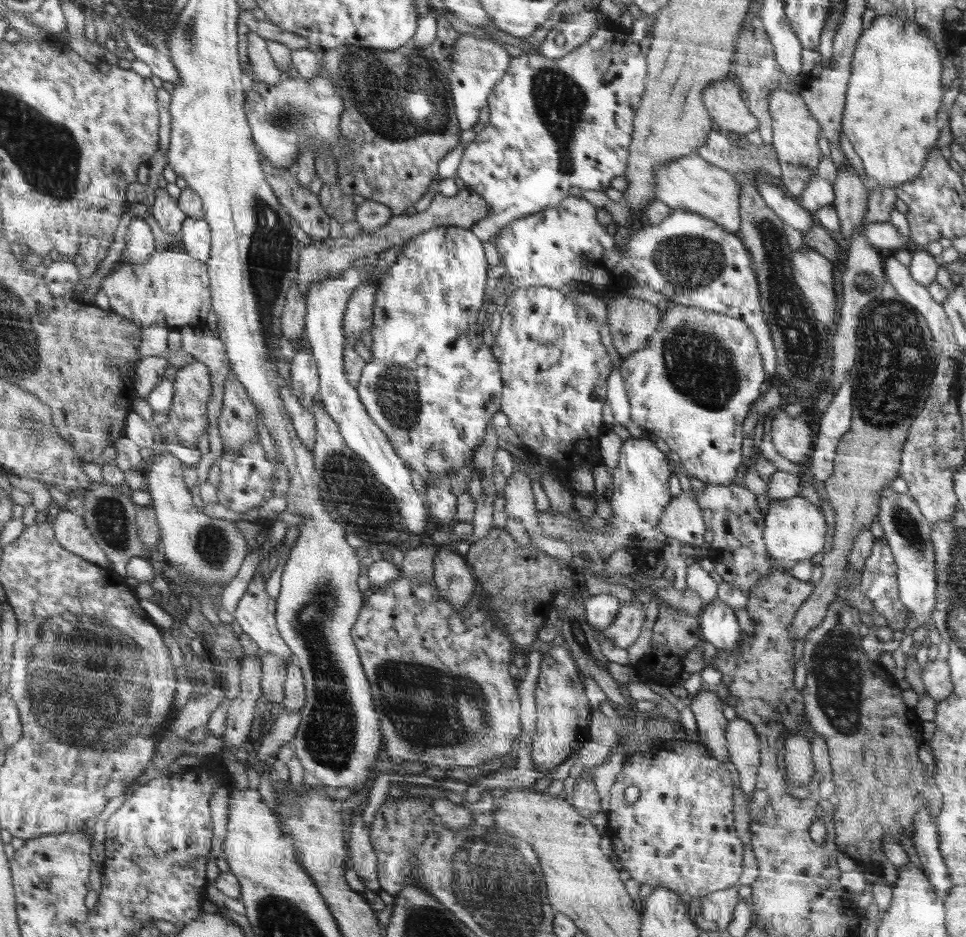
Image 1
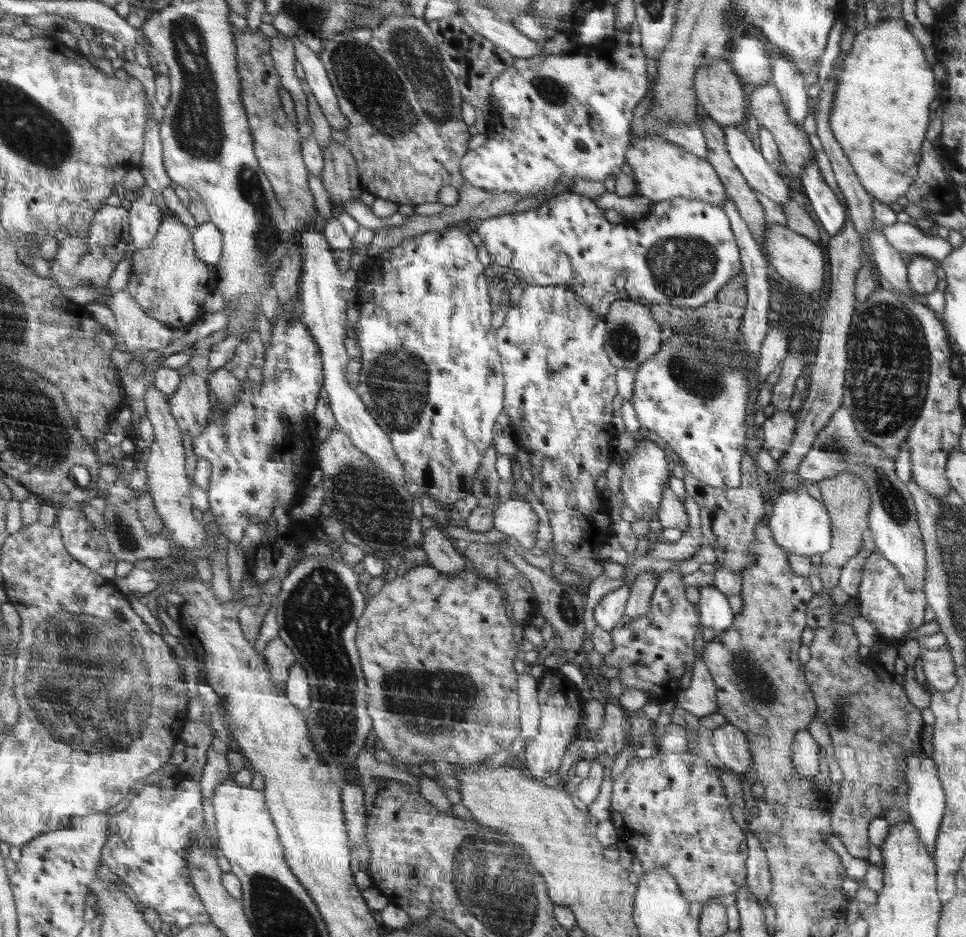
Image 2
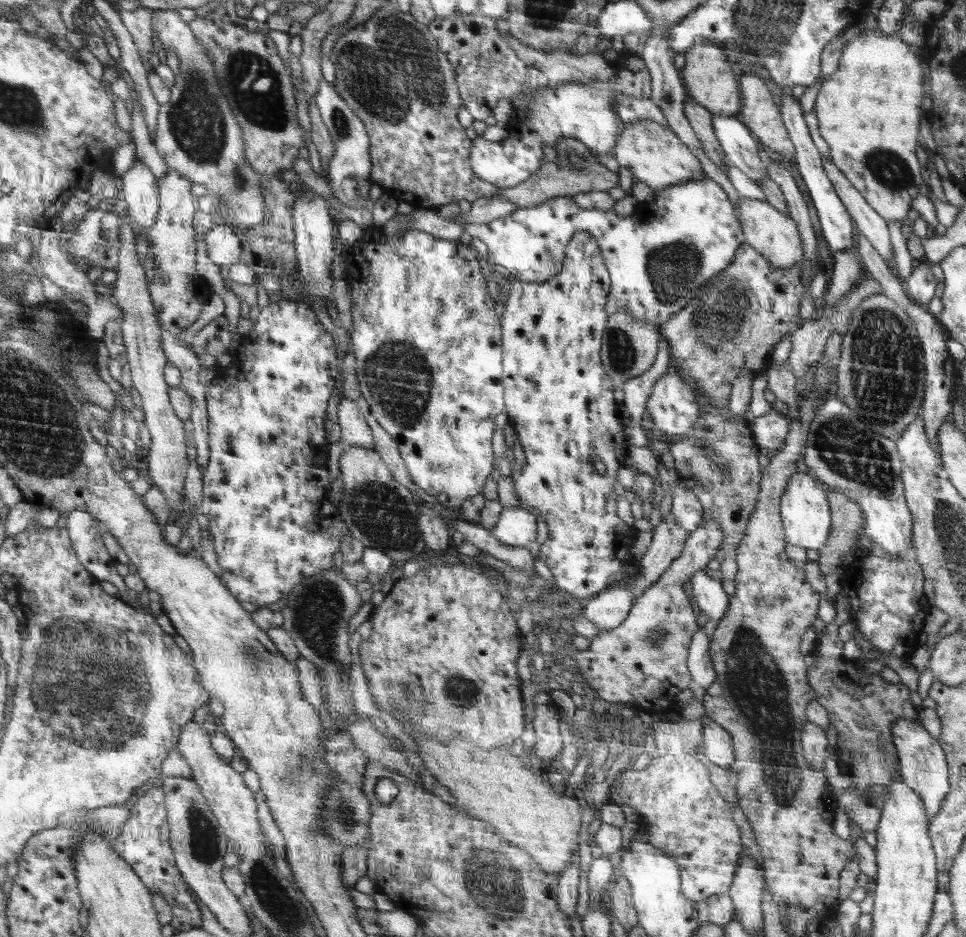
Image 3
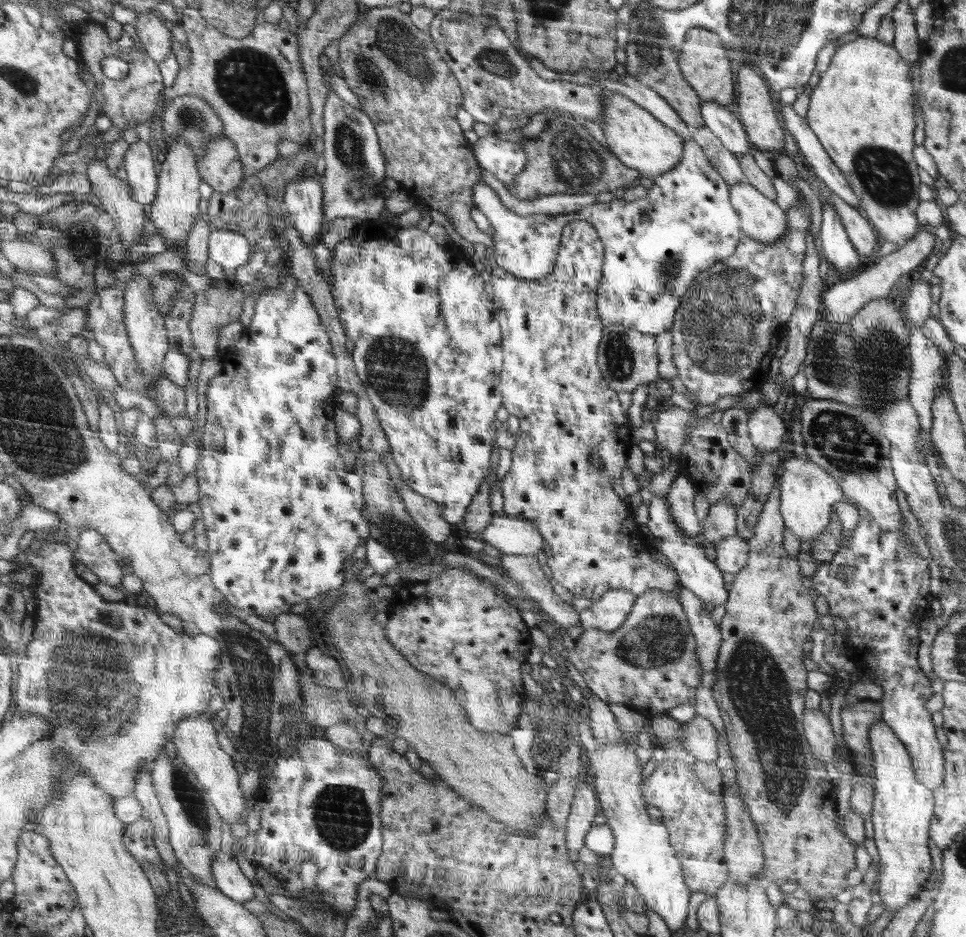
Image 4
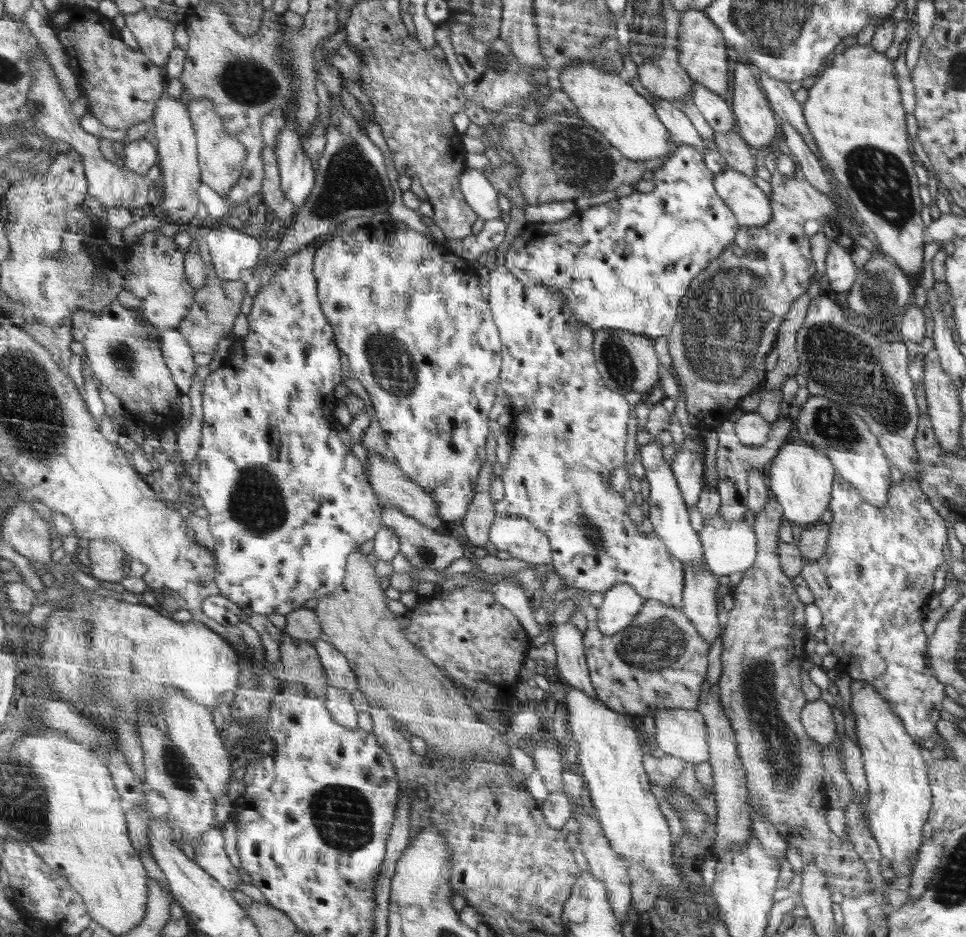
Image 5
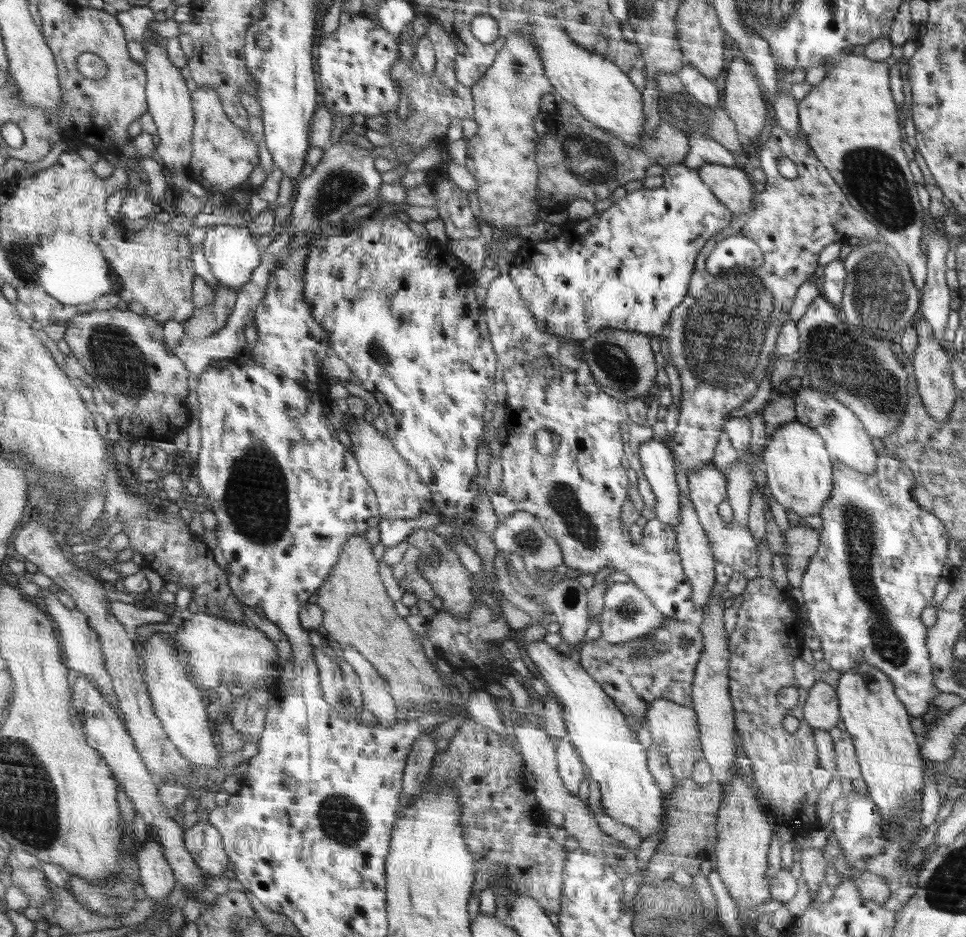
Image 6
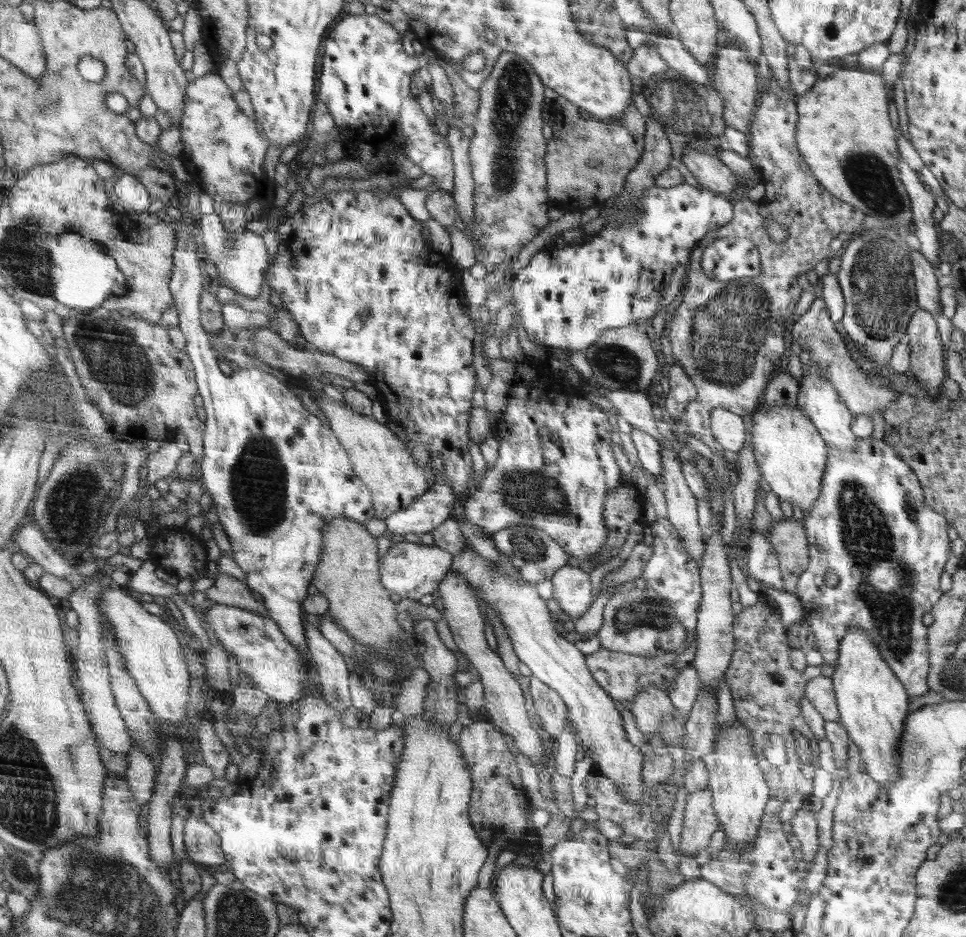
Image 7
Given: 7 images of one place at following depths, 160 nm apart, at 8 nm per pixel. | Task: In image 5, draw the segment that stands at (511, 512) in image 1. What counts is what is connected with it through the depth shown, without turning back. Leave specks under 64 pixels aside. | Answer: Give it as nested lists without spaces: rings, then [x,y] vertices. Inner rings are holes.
[[[497,516],[489,530],[489,541],[498,551],[506,551],[513,557],[520,558],[531,564],[551,564],[553,562],[552,545],[546,533],[521,516]]]

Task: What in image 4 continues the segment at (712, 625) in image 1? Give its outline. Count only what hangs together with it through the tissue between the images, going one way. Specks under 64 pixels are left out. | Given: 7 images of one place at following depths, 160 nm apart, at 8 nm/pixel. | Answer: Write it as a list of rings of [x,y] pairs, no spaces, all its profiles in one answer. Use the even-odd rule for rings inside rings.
[[[653,496],[649,505],[647,526],[656,538],[655,551],[662,553],[670,560],[678,573],[682,588],[691,590],[693,593],[698,594],[703,601],[712,602],[715,606],[725,604],[729,597],[729,591],[724,586],[723,572],[706,557],[705,550],[698,539],[685,537],[681,533],[679,526],[673,521],[667,506],[669,504],[665,497],[658,498],[656,496]]]

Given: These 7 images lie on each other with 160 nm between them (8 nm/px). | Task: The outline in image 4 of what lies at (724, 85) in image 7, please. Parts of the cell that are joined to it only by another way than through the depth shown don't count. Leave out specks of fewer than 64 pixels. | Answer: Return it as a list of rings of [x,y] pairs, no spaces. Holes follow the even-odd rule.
[[[750,68],[738,72],[738,116],[754,148],[782,151],[784,132],[774,114],[770,92],[760,75]]]

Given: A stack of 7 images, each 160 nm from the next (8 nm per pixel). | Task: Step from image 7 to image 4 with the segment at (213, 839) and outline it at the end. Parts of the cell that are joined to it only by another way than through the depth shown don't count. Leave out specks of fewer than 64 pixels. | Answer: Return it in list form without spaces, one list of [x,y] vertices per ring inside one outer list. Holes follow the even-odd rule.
[[[220,850],[213,856],[212,871],[216,888],[234,900],[243,904],[254,899],[254,886],[240,871],[237,860]]]

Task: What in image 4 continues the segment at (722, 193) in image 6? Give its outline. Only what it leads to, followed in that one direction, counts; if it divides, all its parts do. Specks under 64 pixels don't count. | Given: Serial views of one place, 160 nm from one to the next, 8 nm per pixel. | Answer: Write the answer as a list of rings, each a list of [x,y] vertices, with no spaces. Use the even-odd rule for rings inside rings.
[[[748,182],[729,185],[732,205],[740,214],[743,233],[754,240],[771,243],[789,230],[788,213]]]

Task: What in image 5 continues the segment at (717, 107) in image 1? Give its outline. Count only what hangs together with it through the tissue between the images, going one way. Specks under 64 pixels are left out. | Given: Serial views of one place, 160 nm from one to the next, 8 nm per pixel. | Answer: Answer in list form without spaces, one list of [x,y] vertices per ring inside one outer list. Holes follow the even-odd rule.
[[[698,9],[681,12],[680,15],[680,64],[686,69],[695,83],[702,83],[716,94],[723,96],[728,88],[728,64],[726,64],[726,46],[724,34],[718,25]]]

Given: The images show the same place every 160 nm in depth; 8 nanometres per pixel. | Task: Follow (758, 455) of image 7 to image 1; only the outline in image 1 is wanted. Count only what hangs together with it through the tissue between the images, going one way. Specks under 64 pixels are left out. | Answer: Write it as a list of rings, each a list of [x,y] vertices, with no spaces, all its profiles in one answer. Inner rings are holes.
[[[800,496],[772,501],[765,514],[763,530],[764,544],[770,560],[790,570],[797,562],[812,558],[816,552],[824,550],[826,544],[826,522],[818,506]]]

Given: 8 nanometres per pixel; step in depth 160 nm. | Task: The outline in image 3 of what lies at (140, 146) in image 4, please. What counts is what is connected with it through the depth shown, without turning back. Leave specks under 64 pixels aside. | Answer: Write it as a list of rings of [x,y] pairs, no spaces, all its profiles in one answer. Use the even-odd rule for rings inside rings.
[[[136,157],[134,166],[123,176],[121,185],[125,210],[133,218],[136,226],[150,230],[156,224],[161,209],[160,180],[142,158]]]

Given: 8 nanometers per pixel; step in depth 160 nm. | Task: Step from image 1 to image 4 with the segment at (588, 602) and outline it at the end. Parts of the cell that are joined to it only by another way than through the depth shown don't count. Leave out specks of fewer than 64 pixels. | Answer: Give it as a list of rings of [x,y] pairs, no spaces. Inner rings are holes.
[[[616,589],[605,592],[590,608],[578,613],[583,629],[600,628],[612,632],[622,626],[622,623],[633,610],[637,596],[626,589]]]

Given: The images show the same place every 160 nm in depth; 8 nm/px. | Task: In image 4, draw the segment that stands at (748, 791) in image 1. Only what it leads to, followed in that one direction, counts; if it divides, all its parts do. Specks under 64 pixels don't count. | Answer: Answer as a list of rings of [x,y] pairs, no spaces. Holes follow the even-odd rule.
[[[696,715],[690,722],[680,726],[684,730],[680,734],[680,742],[684,741],[684,746],[691,756],[697,761],[715,763],[718,759],[718,739],[716,738],[716,728],[704,716]]]

